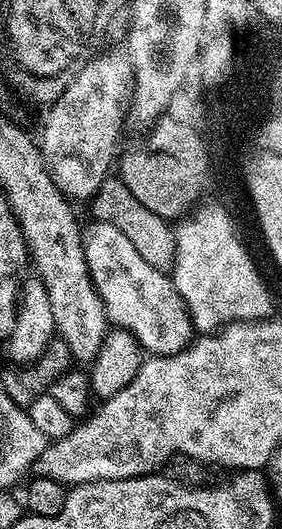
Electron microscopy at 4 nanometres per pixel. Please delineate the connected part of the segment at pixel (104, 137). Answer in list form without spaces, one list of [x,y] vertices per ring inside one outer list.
[[[122,49],[109,50],[94,55],[63,96],[50,105],[39,145],[48,174],[70,201],[90,201],[110,175],[132,98],[133,66],[129,55]]]

